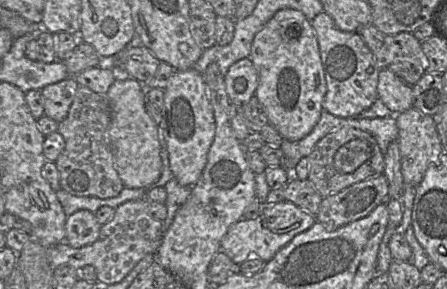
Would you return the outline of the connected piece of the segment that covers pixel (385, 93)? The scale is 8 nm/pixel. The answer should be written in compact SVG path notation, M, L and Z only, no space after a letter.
M388 69L379 71L377 93L382 103L394 114L405 112L413 107L412 86Z

